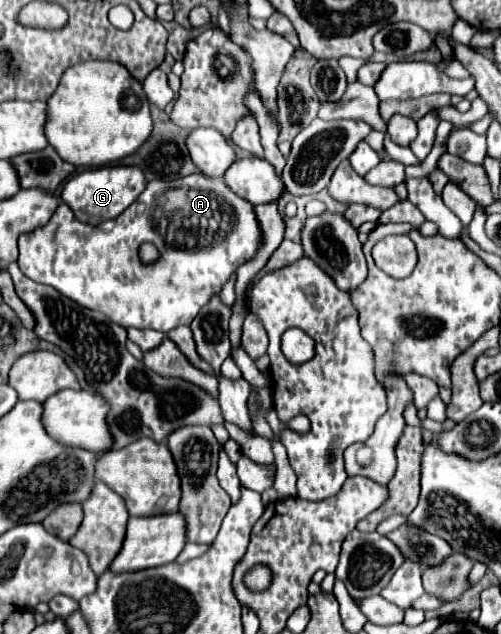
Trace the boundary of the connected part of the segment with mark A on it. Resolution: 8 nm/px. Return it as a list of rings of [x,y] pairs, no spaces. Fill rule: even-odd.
[[[192,173],[174,181],[150,181],[144,193],[122,215],[94,227],[80,223],[70,207],[60,201],[44,227],[18,237],[20,269],[26,277],[54,287],[60,295],[86,309],[104,313],[122,327],[156,329],[162,333],[178,325],[190,325],[198,311],[222,291],[222,285],[230,281],[236,269],[256,257],[262,243],[262,227],[254,205],[234,195],[222,179],[202,173]],[[146,241],[154,243],[160,251],[160,257],[152,263],[144,263],[138,255],[140,245]]]

